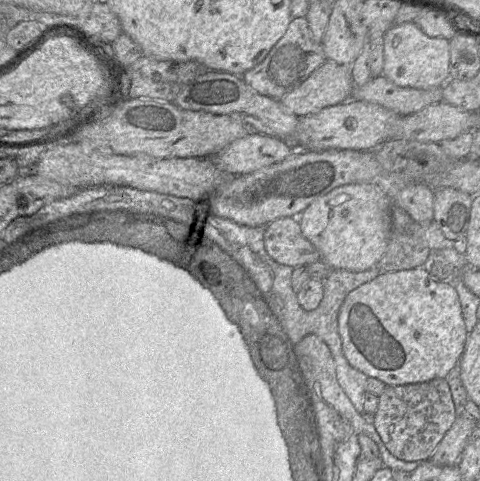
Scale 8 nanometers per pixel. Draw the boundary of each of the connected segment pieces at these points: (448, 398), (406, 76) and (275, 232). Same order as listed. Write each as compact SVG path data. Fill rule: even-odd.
M436 378L427 382L386 386L379 396L372 423L387 449L396 458L404 461L426 461L456 417L449 384L445 378Z
M415 22L394 24L383 35L384 65L382 75L402 87L431 89L449 80L449 40L426 35Z
M279 218L264 229L266 251L278 263L296 268L321 259L316 247L303 235L298 218Z

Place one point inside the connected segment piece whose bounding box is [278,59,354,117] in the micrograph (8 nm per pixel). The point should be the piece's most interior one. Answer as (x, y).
(331, 83)

